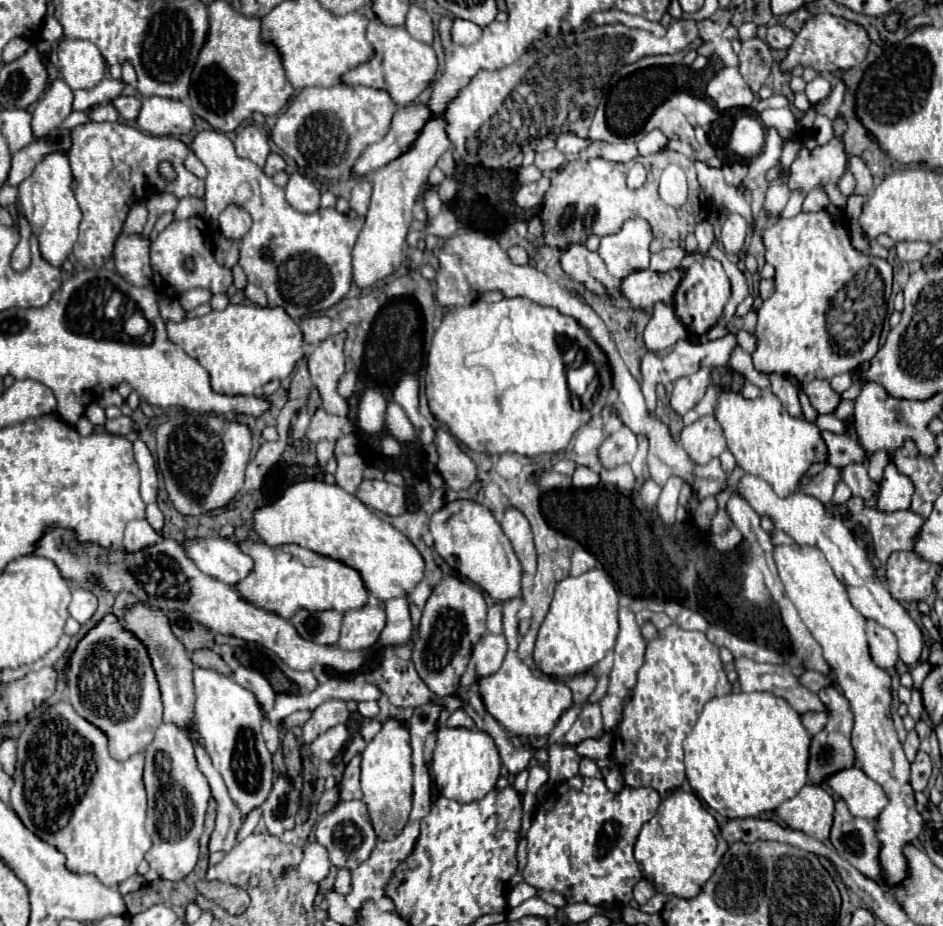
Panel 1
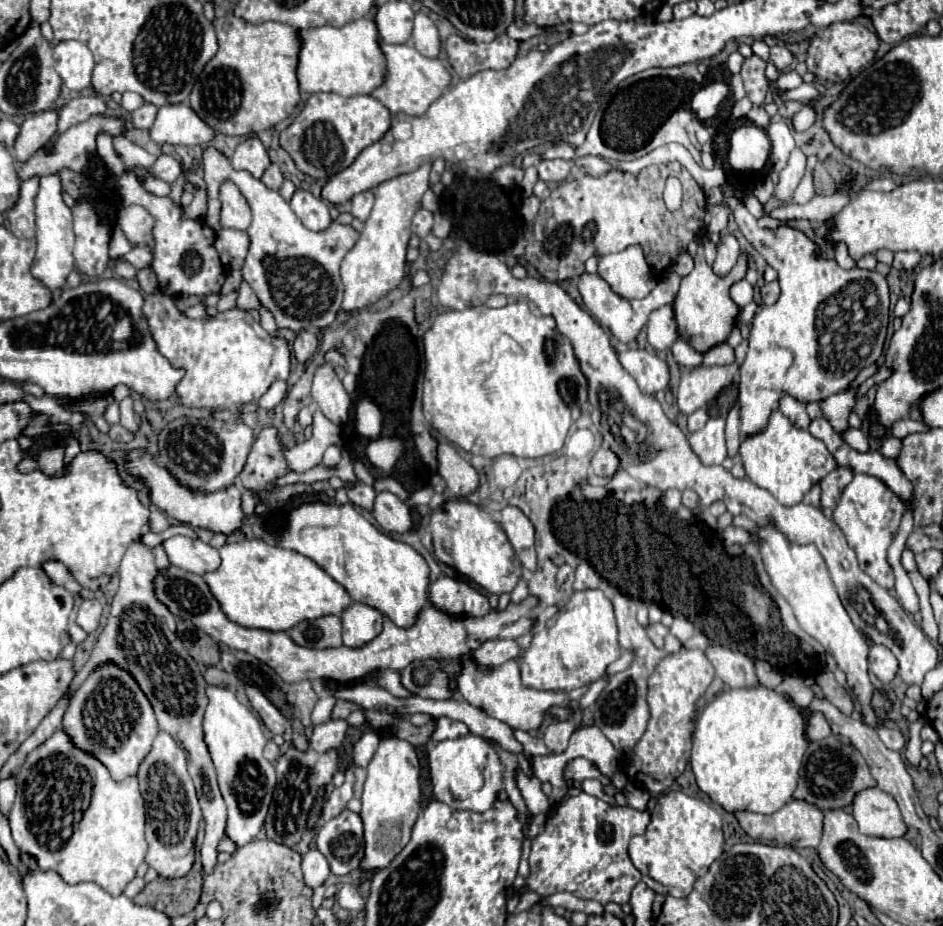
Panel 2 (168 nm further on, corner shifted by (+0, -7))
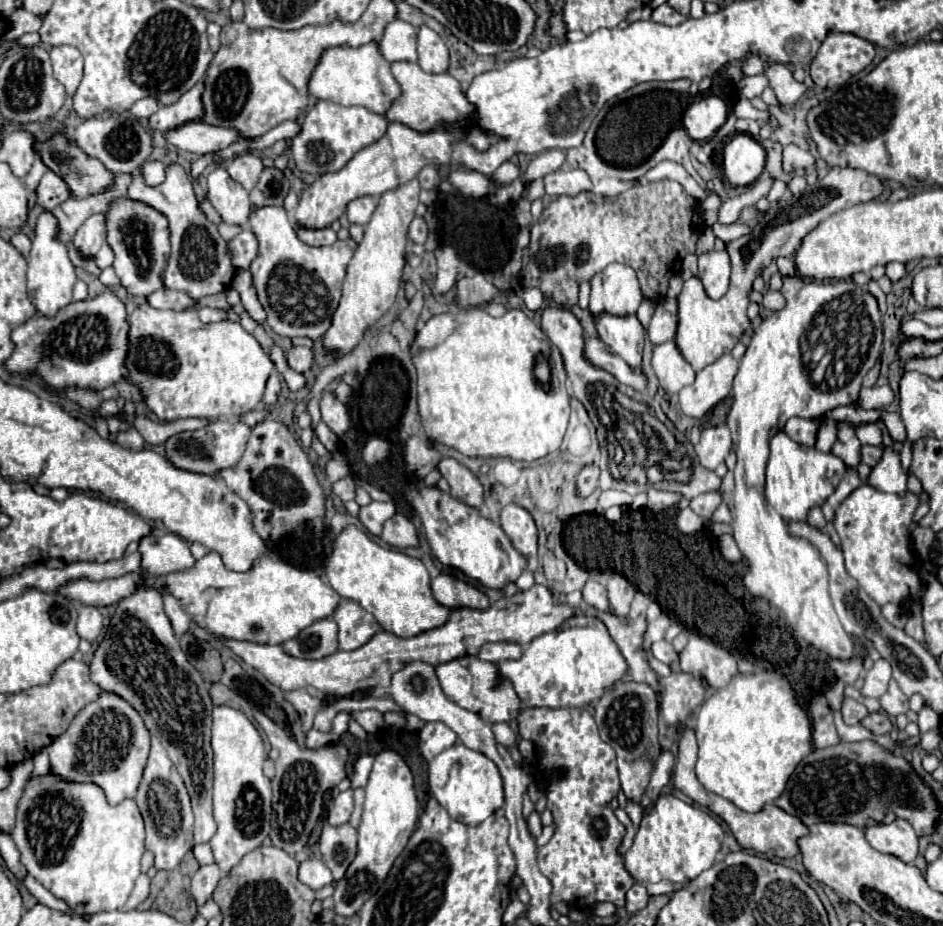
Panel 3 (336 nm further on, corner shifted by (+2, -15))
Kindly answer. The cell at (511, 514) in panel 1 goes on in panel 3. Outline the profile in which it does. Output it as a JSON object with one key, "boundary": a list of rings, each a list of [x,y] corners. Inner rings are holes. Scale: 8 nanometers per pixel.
{"boundary":[[[508,504],[500,512],[500,524],[506,536],[512,540],[514,548],[526,558],[536,556],[538,530],[530,512],[518,504]]]}

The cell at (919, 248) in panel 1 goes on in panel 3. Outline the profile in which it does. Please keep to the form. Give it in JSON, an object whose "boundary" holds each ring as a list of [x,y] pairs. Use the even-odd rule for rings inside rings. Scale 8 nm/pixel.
{"boundary":[[[890,262],[886,264],[886,276],[892,280],[892,282],[898,282],[900,278],[904,278],[906,270],[904,270],[904,264],[900,262]]]}

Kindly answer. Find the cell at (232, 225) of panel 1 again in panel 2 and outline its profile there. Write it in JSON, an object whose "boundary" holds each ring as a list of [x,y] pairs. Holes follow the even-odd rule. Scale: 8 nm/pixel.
{"boundary":[[[226,182],[220,188],[220,200],[222,200],[222,220],[220,220],[222,228],[248,230],[252,222],[252,214],[240,190],[234,184]]]}

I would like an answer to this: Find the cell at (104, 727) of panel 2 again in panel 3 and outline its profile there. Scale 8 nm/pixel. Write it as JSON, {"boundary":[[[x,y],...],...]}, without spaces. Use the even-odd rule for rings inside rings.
{"boundary":[[[104,692],[96,702],[90,702],[72,720],[68,730],[46,750],[50,754],[50,772],[54,772],[54,776],[98,784],[110,804],[120,804],[122,800],[136,796],[150,750],[150,732],[128,702],[112,692]]]}

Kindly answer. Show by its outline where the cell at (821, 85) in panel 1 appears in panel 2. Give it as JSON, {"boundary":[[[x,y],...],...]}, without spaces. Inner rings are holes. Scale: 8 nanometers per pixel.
{"boundary":[[[802,84],[800,88],[794,88],[794,90],[786,92],[788,100],[796,100],[796,102],[804,102],[804,104],[816,100],[818,96],[820,96],[820,92],[818,92],[818,88],[814,84]]]}

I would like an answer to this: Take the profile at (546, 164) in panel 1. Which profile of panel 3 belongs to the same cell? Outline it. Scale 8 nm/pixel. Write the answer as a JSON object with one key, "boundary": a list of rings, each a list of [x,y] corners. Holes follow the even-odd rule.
{"boundary":[[[556,170],[544,178],[548,196],[576,196],[578,192],[592,192],[592,182],[582,170]]]}

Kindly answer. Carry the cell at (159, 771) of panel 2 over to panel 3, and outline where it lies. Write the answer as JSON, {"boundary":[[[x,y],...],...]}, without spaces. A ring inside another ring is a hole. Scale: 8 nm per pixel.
{"boundary":[[[156,736],[152,738],[152,748],[150,748],[148,764],[144,768],[144,778],[136,794],[136,804],[146,822],[146,846],[154,852],[154,860],[156,860],[154,866],[158,870],[176,868],[184,858],[184,854],[192,848],[194,814],[190,808],[190,796],[186,792],[186,786]]]}

